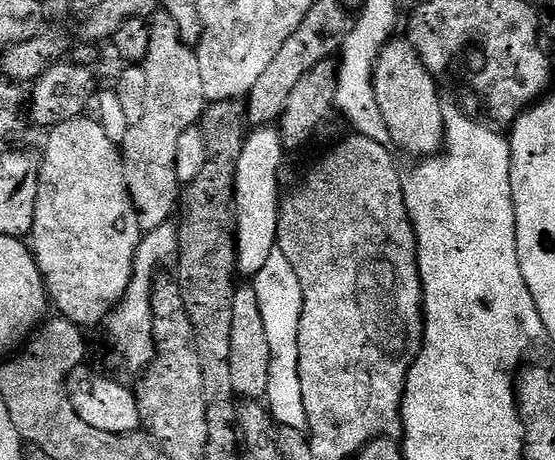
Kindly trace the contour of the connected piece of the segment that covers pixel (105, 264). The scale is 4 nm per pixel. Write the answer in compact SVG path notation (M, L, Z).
M81 118L71 120L65 124L59 124L56 128L47 133L48 145L42 151L40 161L40 185L38 186L38 198L36 199L34 210L34 226L30 237L30 247L32 255L36 258L36 265L44 279L44 287L48 289L48 295L54 308L57 308L59 315L65 320L73 320L76 324L87 326L87 324L96 324L105 319L113 311L115 305L123 300L126 290L130 286L130 278L134 270L134 258L136 251L142 239L142 233L138 226L138 214L134 210L134 202L128 193L126 186L126 174L124 173L124 157L121 149L102 130L99 119Z

